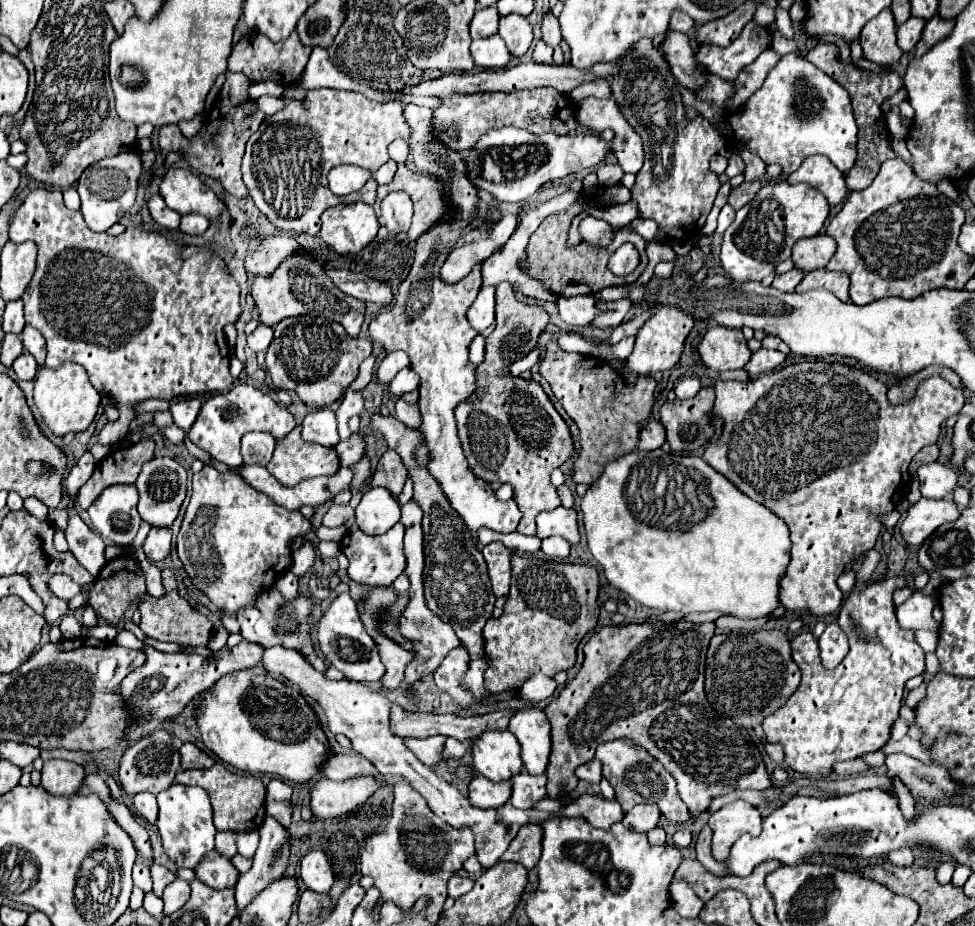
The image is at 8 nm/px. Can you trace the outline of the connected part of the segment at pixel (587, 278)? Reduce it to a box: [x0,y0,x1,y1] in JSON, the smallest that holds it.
[527,188,647,296]

